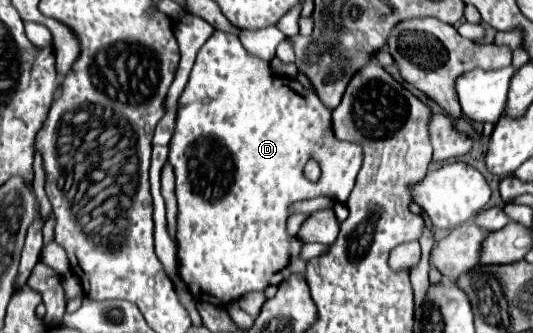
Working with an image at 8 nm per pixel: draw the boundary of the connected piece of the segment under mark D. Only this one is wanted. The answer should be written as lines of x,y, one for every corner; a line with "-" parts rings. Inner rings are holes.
214,31
208,43
200,49
190,81
178,100
175,130
168,154
168,162
176,173
178,273
184,277
184,283
188,283
196,301
226,305
250,291
278,287
288,277
276,277
276,273
288,269
296,257
298,275
306,279
308,261
300,255
304,241
286,231
290,207
296,201
318,195
328,195
334,201
346,203
362,165
360,147
356,147
356,143
338,141
332,135
332,129
330,133
328,129
330,109
322,105
316,93
296,83
296,79
272,75
270,65
248,55
236,35
232,37
230,33
-
310,157
320,161
318,183
304,177
303,165
-
210,167
214,167
214,177
206,175
206,169

